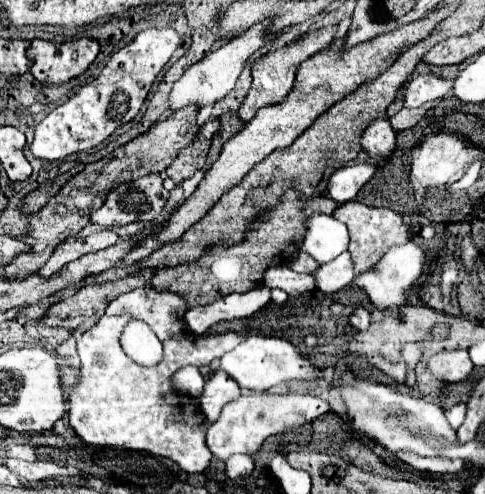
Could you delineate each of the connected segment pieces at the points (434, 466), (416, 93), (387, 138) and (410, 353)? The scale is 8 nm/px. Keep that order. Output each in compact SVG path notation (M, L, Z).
M400 453L399 458L412 468L420 472L431 472L437 474L456 474L465 469L463 460L456 459L454 462L447 458L419 457L413 453Z
M416 76L414 80L410 80L402 92L404 92L404 106L408 108L418 108L424 102L430 100L438 100L444 98L450 90L452 90L454 80L446 80L446 78L438 78L438 76Z
M376 118L362 134L362 148L370 154L370 158L384 160L390 158L396 148L396 134L388 122L388 118Z
M406 344L406 348L402 348L402 358L406 360L406 366L408 370L412 372L416 368L416 364L420 362L420 356L422 356L422 350L416 348L416 344Z

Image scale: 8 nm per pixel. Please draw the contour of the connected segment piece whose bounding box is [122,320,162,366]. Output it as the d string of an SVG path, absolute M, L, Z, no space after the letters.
M140 320L140 328L128 336L132 340L132 348L122 348L136 364L140 366L154 366L162 360L162 342L158 336Z

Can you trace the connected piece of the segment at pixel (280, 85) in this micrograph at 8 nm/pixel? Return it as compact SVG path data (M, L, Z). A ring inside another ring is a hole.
M338 24L322 26L320 30L308 32L308 34L300 36L298 40L286 44L284 48L276 48L276 50L264 54L264 56L256 58L254 64L252 64L252 78L254 78L254 80L252 80L252 88L250 88L246 100L242 102L240 110L238 110L240 118L242 118L244 122L250 122L250 120L254 118L254 114L258 112L258 108L284 100L284 96L292 90L294 74L296 74L298 66L300 66L304 60L308 60L310 56L314 56L316 52L320 52L324 46L328 46L328 44L334 40L334 36L336 36L336 28L338 28Z

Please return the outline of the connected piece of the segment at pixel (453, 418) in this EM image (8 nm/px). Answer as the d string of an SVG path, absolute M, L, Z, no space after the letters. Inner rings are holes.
M458 402L454 404L452 408L446 408L446 418L448 422L452 424L452 428L458 428L462 422L464 422L464 416L466 416L466 402Z

